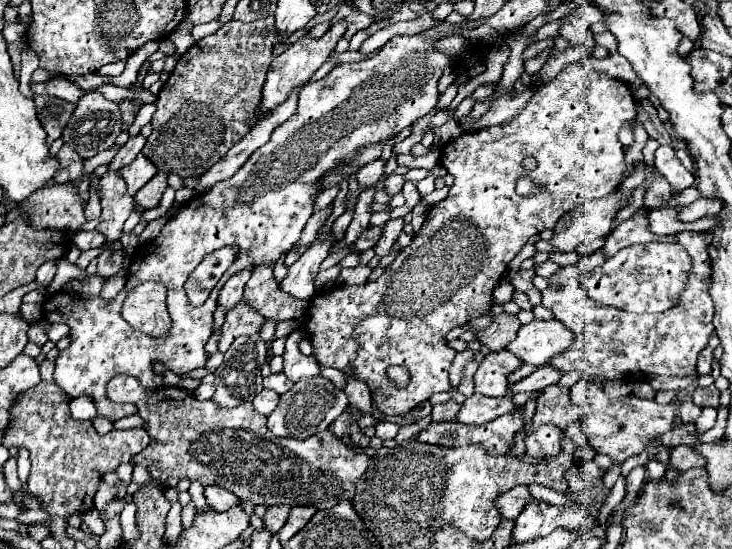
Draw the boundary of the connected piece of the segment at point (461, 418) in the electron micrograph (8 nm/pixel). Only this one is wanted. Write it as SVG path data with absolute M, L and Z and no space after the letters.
M472 394L466 398L466 402L458 414L458 422L480 426L480 424L488 424L490 420L494 420L502 414L514 412L516 408L518 406L508 396L488 398L482 394Z

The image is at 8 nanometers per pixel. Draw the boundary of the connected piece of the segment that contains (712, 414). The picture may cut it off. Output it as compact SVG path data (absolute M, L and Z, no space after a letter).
M710 406L702 408L702 414L696 420L696 429L693 433L704 434L704 432L708 432L714 426L714 422L716 422L716 408L710 408Z

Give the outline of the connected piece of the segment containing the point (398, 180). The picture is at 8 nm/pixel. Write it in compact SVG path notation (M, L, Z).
M390 176L390 178L386 180L384 190L386 190L386 194L392 198L392 196L396 196L396 194L402 190L402 186L404 186L404 178L402 178L402 176Z

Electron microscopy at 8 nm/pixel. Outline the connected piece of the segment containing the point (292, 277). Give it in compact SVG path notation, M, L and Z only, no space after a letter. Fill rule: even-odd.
M332 234L324 242L314 242L304 256L296 264L290 266L288 276L280 282L280 290L288 296L296 296L296 300L310 300L316 290L314 290L314 278L320 270L320 264L328 256L332 244Z

